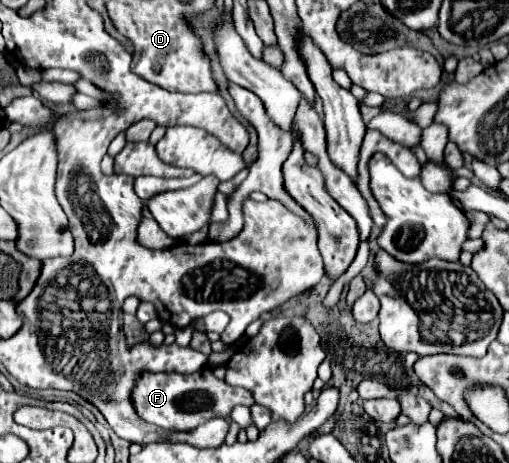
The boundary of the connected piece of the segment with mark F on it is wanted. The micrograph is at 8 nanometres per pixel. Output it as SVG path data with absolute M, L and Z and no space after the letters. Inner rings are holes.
M204 366L202 370L194 374L150 374L144 372L136 380L136 386L132 390L132 398L136 404L136 412L140 412L140 418L144 418L150 424L156 424L158 428L164 428L168 432L188 432L196 426L212 420L212 418L224 418L230 422L230 436L232 442L236 442L240 426L232 422L230 412L238 405L253 405L254 398L250 391L228 386L224 380L218 380L210 366ZM182 378L182 380L180 380ZM182 388L182 398L180 398Z

